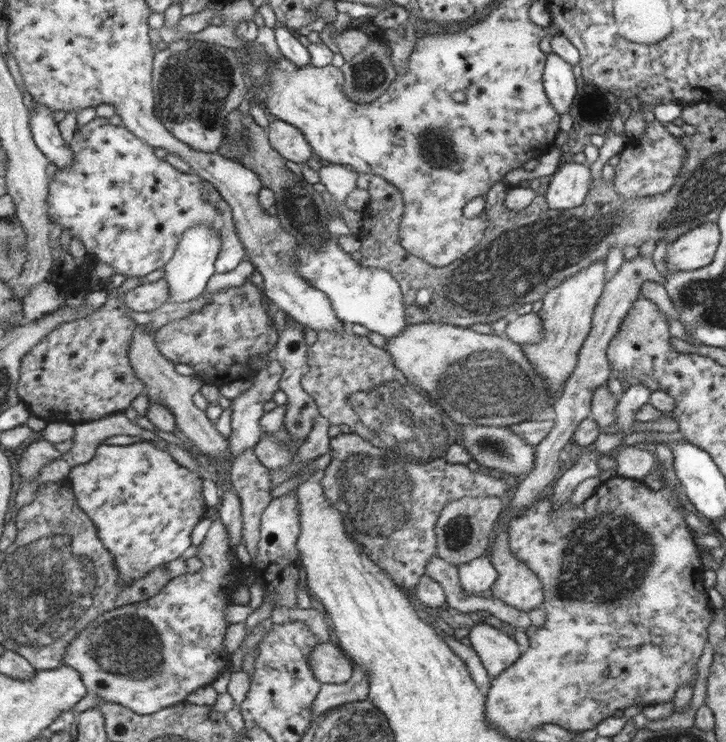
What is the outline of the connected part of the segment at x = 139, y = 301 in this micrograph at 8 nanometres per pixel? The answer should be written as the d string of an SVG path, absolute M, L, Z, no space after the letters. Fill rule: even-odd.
M163 276L158 281L139 285L124 295L126 305L137 312L151 312L171 303L172 290Z

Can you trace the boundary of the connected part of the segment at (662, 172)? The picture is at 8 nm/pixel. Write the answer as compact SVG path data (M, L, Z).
M653 120L651 124L646 124L642 138L628 139L624 143L618 163L614 166L612 182L615 191L620 195L620 200L666 193L683 170L685 160L686 151L683 150L682 143L665 130L665 124Z

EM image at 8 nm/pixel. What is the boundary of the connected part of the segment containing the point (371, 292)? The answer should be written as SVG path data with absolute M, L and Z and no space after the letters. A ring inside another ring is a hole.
M335 237L320 246L298 246L295 248L299 276L320 290L329 299L335 316L347 325L361 324L369 332L381 334L383 338L397 337L406 328L405 303L399 281L389 271L376 268L361 268L341 252Z

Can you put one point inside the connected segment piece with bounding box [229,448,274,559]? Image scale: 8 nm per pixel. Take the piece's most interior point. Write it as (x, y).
(252, 481)

